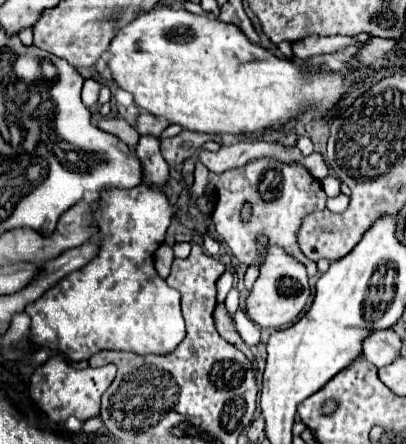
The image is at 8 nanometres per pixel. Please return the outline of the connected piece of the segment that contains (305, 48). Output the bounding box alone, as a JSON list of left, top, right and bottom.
[292,35,363,61]

